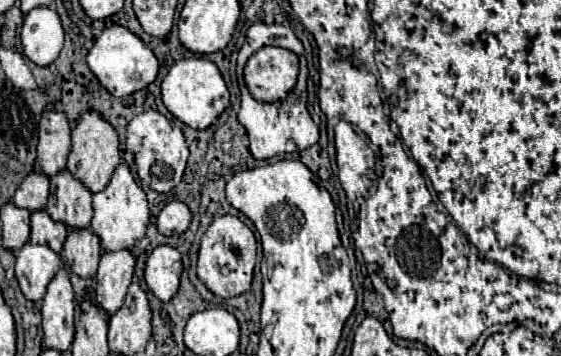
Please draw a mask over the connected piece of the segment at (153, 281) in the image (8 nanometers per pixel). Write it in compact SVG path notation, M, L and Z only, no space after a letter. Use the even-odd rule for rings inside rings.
M157 246L147 260L145 282L149 290L161 302L169 302L179 290L179 278L183 272L179 250L173 246Z

